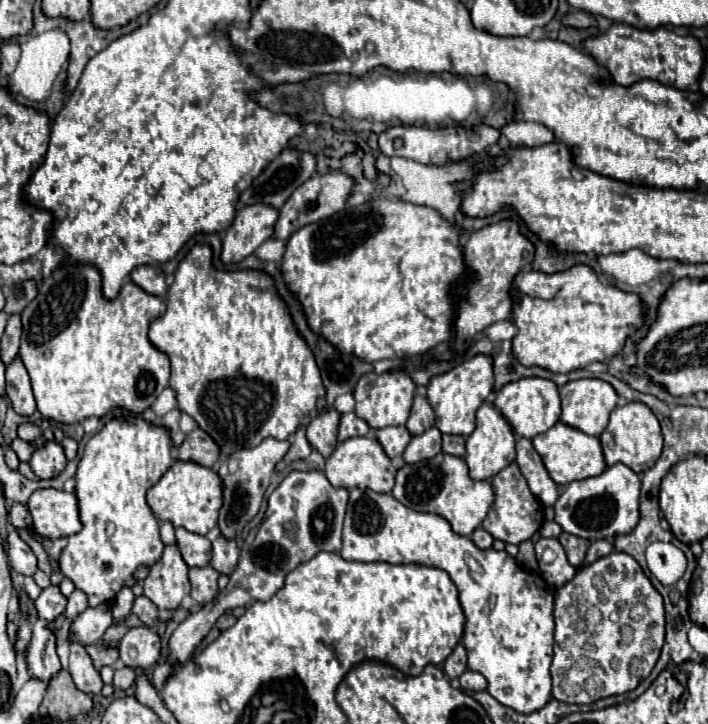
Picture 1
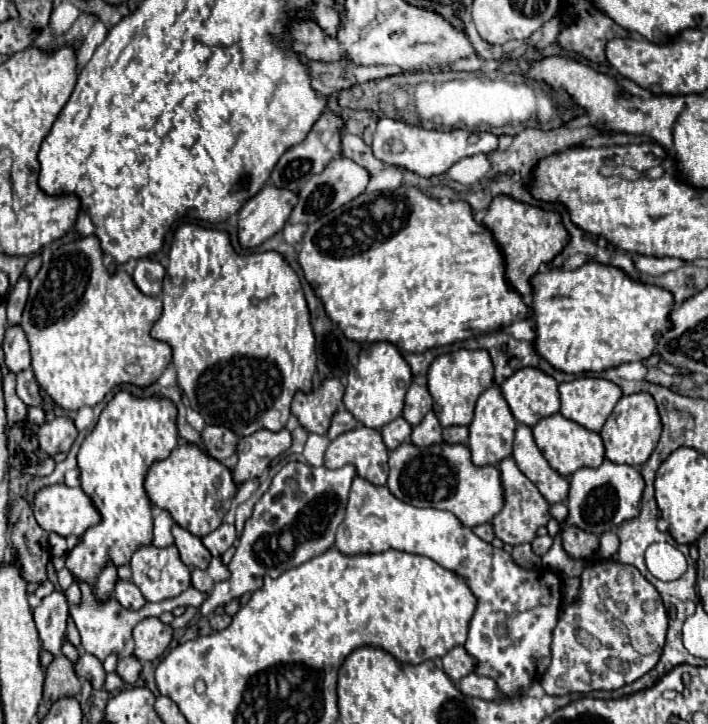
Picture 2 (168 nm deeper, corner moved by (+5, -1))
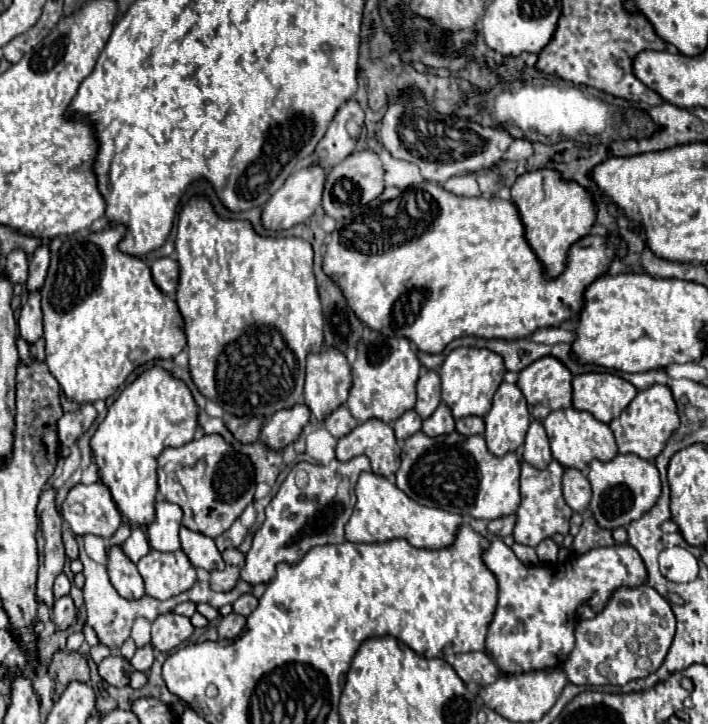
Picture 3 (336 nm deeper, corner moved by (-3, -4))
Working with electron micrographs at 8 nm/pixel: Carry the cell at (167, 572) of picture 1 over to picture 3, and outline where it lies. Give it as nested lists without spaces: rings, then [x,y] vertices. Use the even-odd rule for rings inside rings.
[[[151,550],[137,562],[137,568],[145,580],[145,594],[159,600],[189,590],[197,580],[195,568],[183,550],[169,554]]]

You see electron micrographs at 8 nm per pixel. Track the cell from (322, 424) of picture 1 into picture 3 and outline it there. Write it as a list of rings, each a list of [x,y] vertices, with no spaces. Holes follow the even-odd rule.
[[[323,348],[307,356],[305,376],[305,404],[317,416],[325,420],[335,408],[339,408],[351,388],[351,368],[343,352],[337,348]]]

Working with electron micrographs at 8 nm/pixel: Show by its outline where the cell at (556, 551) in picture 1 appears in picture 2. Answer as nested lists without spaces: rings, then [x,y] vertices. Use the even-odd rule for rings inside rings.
[[[545,535],[545,537],[535,537],[535,539],[531,541],[531,547],[533,547],[533,551],[535,551],[539,557],[543,557],[543,555],[551,549],[551,545],[553,545],[553,539],[551,539],[549,535]]]

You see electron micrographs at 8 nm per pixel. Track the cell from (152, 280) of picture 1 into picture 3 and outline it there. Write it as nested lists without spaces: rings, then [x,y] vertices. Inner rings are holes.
[[[159,258],[151,264],[151,270],[153,270],[153,278],[157,286],[165,294],[175,298],[175,290],[179,284],[179,264],[173,258]]]

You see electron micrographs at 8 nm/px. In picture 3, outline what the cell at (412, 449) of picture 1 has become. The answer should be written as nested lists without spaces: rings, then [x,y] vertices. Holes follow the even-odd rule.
[[[441,402],[437,406],[437,410],[423,420],[423,432],[427,436],[439,436],[439,434],[447,434],[455,430],[455,418],[449,412],[449,406],[445,402]]]

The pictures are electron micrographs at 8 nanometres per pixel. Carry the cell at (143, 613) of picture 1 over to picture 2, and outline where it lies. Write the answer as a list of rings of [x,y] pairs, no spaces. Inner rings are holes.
[[[117,581],[115,591],[113,591],[115,599],[125,607],[125,609],[141,609],[147,601],[143,597],[143,593],[131,583],[131,581]]]

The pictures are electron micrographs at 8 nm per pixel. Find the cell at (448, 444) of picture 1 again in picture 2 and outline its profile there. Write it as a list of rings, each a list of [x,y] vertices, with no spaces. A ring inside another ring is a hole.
[[[445,427],[443,429],[443,441],[449,445],[467,445],[467,427]]]

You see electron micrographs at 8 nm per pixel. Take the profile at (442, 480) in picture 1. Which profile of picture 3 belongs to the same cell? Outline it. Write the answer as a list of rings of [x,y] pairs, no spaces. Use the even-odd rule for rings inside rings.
[[[457,430],[449,436],[425,436],[417,432],[403,444],[401,466],[397,470],[397,486],[423,506],[441,508],[459,516],[479,520],[495,520],[515,514],[519,496],[521,462],[515,452],[493,456],[487,450],[483,434],[461,436]]]

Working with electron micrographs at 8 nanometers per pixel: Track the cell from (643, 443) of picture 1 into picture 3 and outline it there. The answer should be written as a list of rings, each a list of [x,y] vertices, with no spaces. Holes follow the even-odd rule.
[[[653,384],[645,390],[641,390],[631,404],[621,412],[619,418],[609,422],[617,446],[619,446],[619,454],[637,454],[645,460],[653,460],[663,448],[665,442],[669,440],[669,436],[679,428],[679,416],[677,416],[677,404],[673,400],[673,394],[669,392],[669,386],[665,384]]]

